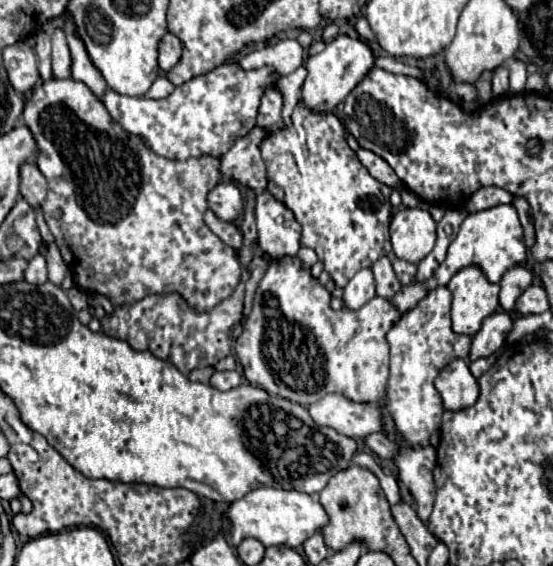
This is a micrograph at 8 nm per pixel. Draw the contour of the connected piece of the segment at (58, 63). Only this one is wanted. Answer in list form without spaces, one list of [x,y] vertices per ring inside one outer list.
[[[56,29],[52,33],[52,71],[54,77],[70,77],[70,67],[72,67],[72,59],[70,59],[70,49],[66,43],[66,35],[62,29]]]

